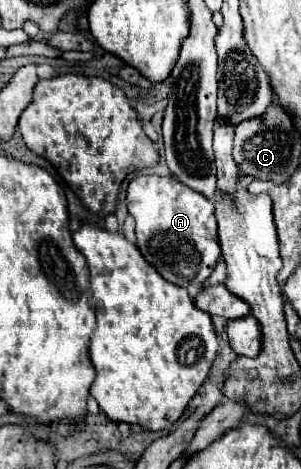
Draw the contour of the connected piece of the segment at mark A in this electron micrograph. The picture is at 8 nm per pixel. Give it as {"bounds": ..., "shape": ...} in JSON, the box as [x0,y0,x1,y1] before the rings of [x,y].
{"bounds":[127,175,221,287],"shape":[[[141,175],[127,187],[127,209],[135,219],[137,249],[163,279],[179,287],[205,283],[221,257],[213,199],[173,177]]]}

